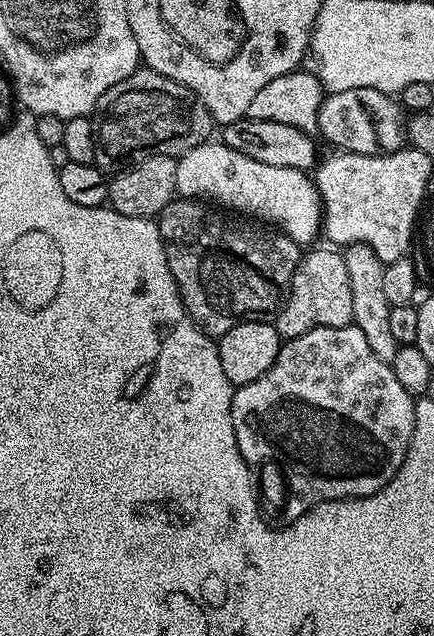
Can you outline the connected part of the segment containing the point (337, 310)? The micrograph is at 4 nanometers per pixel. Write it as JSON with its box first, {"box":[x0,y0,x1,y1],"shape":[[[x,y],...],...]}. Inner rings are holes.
{"box":[275,247,354,341],"shape":[[[331,247],[315,248],[308,250],[313,252],[305,251],[301,255],[300,265],[294,270],[288,301],[275,318],[276,333],[281,341],[293,340],[315,328],[341,328],[352,323],[354,301],[343,255]]]}

